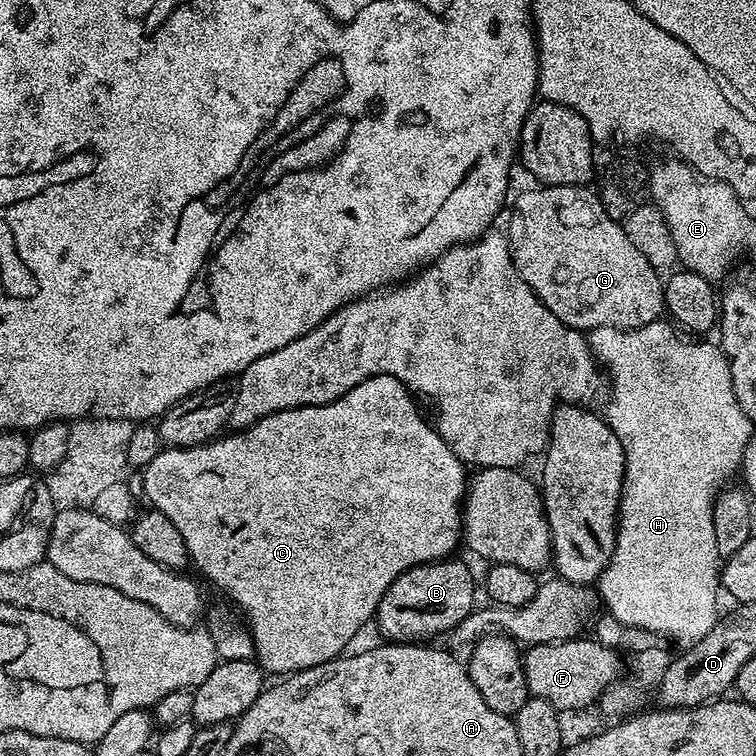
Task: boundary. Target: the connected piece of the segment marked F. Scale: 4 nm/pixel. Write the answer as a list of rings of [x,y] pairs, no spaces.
[[[595,638],[584,639],[534,644],[522,656],[529,693],[537,700],[550,702],[550,706],[564,714],[575,708],[584,708],[587,704],[595,705],[600,695],[622,676],[619,651],[616,653],[612,646],[600,644]]]

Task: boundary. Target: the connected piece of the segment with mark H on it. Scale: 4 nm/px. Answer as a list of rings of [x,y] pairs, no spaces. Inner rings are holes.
[[[656,319],[641,328],[615,328],[614,326],[598,326],[587,333],[588,347],[592,355],[601,365],[608,367],[608,376],[612,379],[612,401],[608,404],[606,419],[610,430],[624,447],[624,481],[620,490],[620,507],[616,518],[616,544],[604,573],[598,581],[598,596],[608,609],[607,615],[618,625],[625,628],[645,628],[657,634],[665,632],[668,636],[677,636],[691,646],[702,639],[718,619],[716,612],[716,592],[720,588],[720,569],[722,559],[714,546],[714,520],[712,507],[718,493],[729,483],[731,476],[737,475],[742,462],[742,450],[746,450],[746,442],[754,430],[754,426],[742,414],[742,406],[738,406],[738,398],[734,398],[734,386],[730,378],[730,366],[724,352],[715,343],[695,344],[695,339],[685,338],[671,323],[663,324],[663,319]]]

